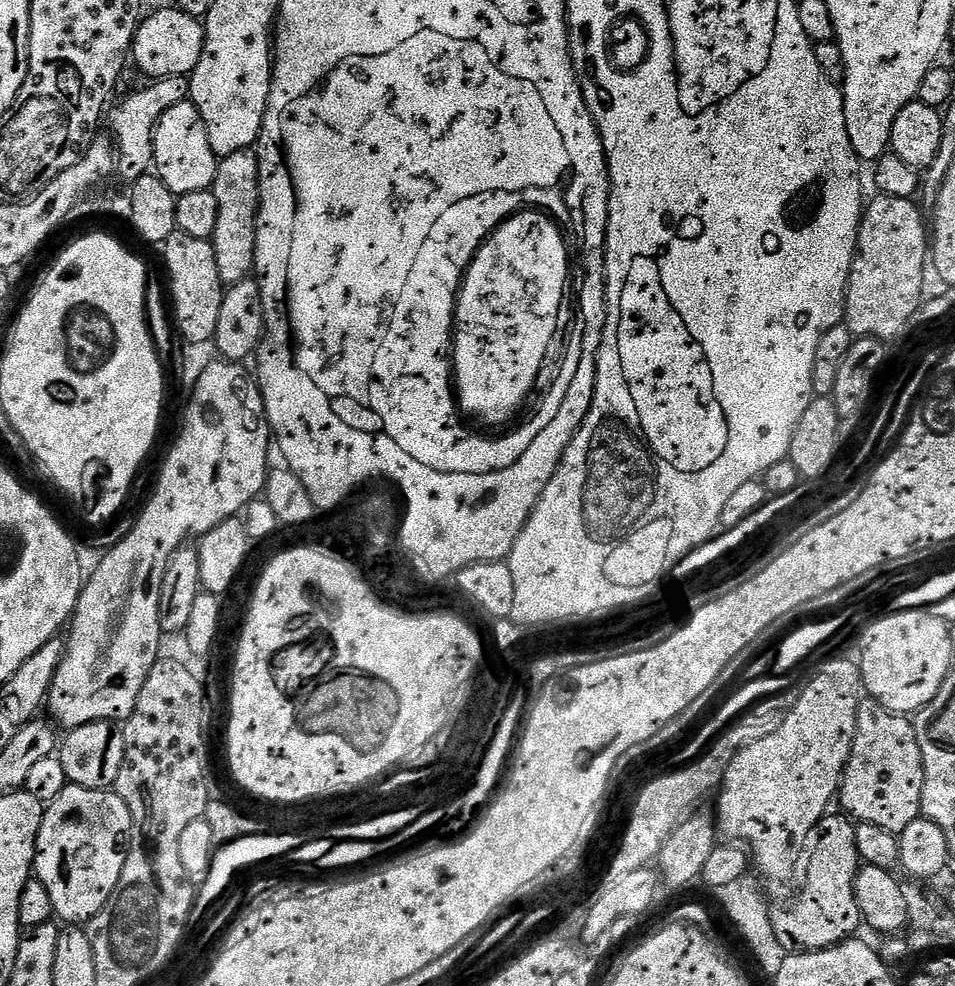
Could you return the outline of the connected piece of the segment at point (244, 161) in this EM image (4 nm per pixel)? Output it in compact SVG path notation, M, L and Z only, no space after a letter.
M252 148L219 157L210 189L218 198L218 226L214 226L212 245L218 274L226 286L249 279L256 267L256 231L260 217L260 158Z

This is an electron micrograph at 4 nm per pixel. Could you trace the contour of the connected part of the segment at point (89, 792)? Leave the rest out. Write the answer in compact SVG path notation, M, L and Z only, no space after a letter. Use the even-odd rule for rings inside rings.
M69 784L45 807L36 839L34 876L46 886L57 921L84 926L106 906L118 878L122 878L122 866L134 839L132 827L134 821L126 802L112 790Z

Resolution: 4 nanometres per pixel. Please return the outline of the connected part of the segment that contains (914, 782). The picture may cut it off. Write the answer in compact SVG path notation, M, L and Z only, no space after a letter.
M868 698L858 710L858 722L844 780L840 783L838 804L853 821L882 826L897 834L910 822L921 819L924 763L913 721L907 715L886 710Z

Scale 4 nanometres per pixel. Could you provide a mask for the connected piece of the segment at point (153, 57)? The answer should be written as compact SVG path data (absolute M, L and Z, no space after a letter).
M175 6L160 8L157 12L152 12L143 17L140 27L136 30L136 36L132 40L132 50L130 53L131 63L136 63L136 68L142 75L148 76L149 81L170 78L171 76L191 77L194 66L198 66L198 58L202 58L204 49L204 20L198 16L191 16Z

